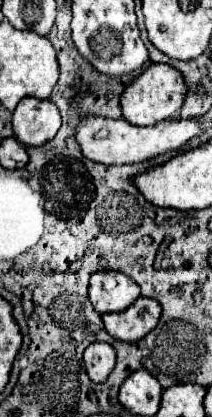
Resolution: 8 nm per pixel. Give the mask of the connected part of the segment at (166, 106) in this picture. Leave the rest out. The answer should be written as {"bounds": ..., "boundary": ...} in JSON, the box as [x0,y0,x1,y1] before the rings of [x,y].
{"bounds":[121,64,187,126],"boundary":[[[151,64],[145,68],[121,94],[121,112],[127,122],[135,126],[151,126],[161,120],[169,120],[175,110],[181,108],[187,94],[187,86],[179,70],[169,64]]]}

